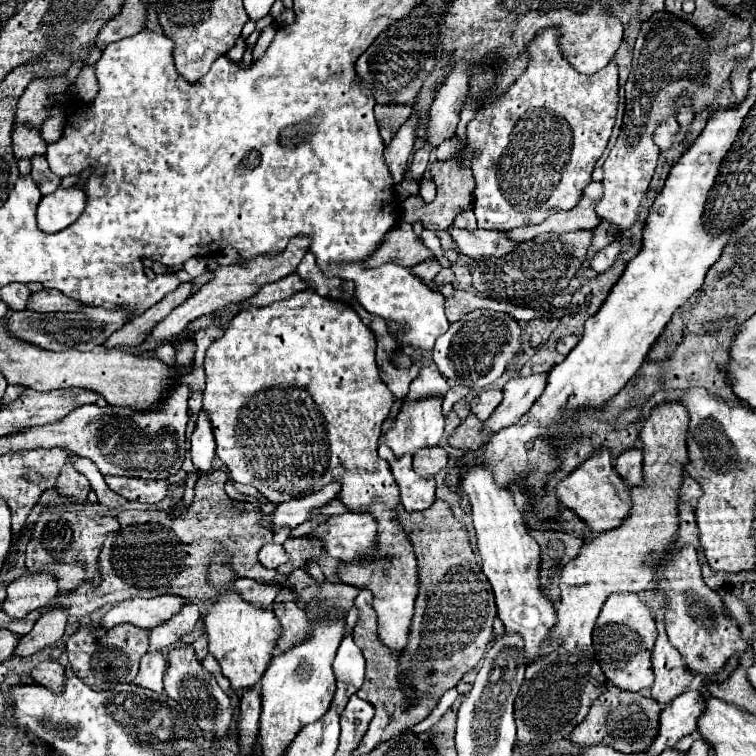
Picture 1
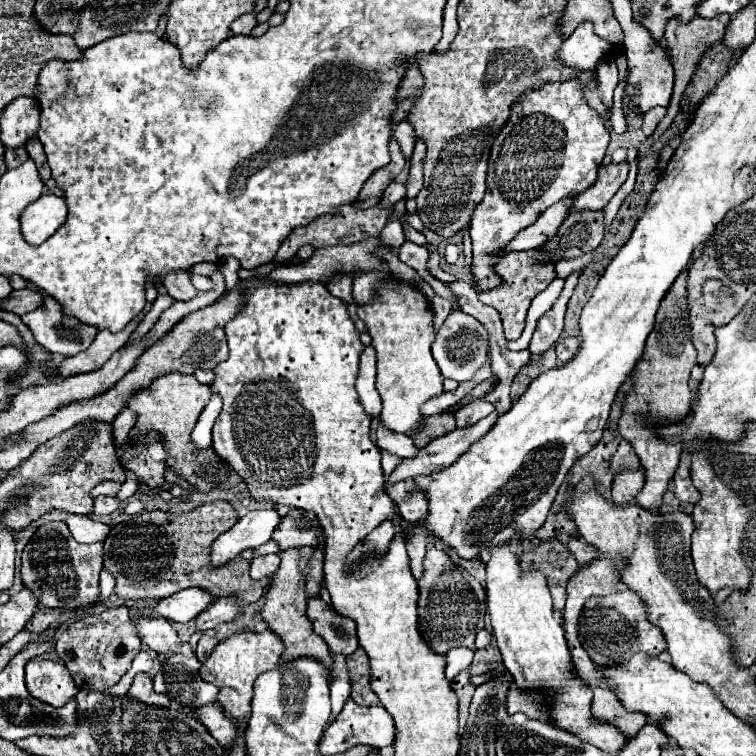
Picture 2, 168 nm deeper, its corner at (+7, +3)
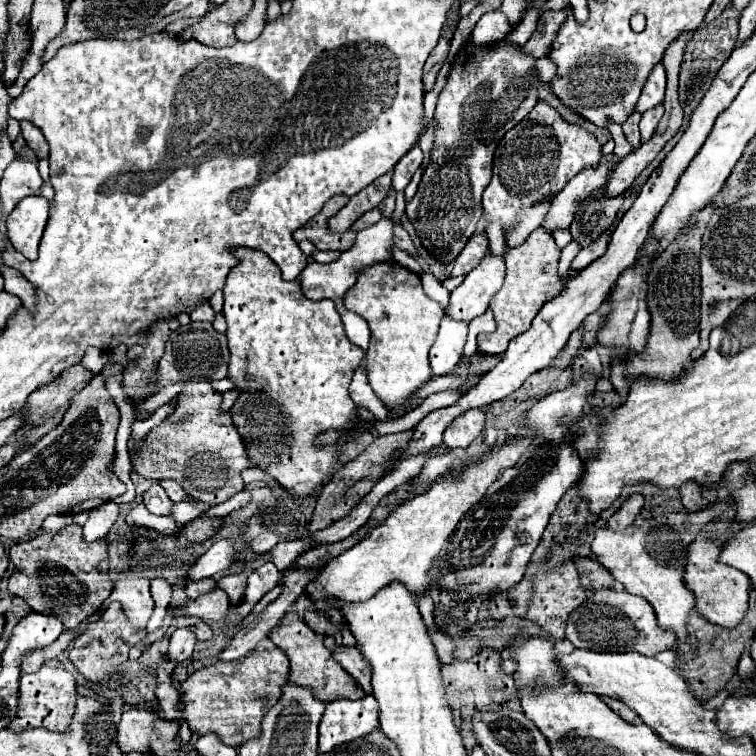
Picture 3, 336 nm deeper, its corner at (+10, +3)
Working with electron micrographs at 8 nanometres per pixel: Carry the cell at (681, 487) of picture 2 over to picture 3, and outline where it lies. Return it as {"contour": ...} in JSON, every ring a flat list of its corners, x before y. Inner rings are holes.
{"contour":[[693,480,681,484,679,494,681,494,683,506,685,506,689,512,697,512,697,510,705,508,707,504,716,503,718,499,715,489,703,490,703,488,701,488,697,482,693,482]]}

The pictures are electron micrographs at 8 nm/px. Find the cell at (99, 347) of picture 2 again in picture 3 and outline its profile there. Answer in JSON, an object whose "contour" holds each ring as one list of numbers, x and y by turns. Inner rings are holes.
{"contour":[[73,364,73,368,61,372,57,380,43,384,41,388,37,388,37,392,29,394,29,400,25,404,25,408,29,408,27,424,39,424,29,442,37,442,61,422,65,410,69,408,71,396,85,388,91,378,93,372,89,368,85,368,83,364]]}

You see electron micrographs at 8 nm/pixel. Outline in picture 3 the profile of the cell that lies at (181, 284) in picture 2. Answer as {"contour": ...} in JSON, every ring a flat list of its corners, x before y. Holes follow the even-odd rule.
{"contour":[[203,300,189,310,189,318,191,318,191,320,209,320,209,322,211,322,211,320,213,320,213,314,215,314,215,312,213,312,211,304,209,304,209,302,203,302]]}

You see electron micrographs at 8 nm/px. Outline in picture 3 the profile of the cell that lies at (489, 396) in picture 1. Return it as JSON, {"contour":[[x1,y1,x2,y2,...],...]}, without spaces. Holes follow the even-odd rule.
{"contour":[[475,408,473,412,465,412,465,416,459,416,449,424,449,428,443,434,443,442,449,448,467,448,483,430,485,424,485,412,481,408]]}

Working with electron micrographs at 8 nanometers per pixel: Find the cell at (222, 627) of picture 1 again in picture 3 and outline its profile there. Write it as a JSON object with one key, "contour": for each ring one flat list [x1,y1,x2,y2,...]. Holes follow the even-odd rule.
{"contour":[[279,648,253,650,241,660,215,660,209,666,193,672,181,690,183,718,197,734,217,732,229,746,241,746,261,730,261,718,281,696,281,684,287,682,289,660]]}

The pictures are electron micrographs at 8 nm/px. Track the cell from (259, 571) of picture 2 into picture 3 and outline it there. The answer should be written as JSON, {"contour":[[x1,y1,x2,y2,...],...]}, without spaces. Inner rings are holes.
{"contour":[[265,562,261,568,253,570,247,578,247,588,245,588,245,602,241,604,239,616,247,616,251,612,251,606,257,604,263,594,267,594,269,590,275,588,275,584,279,582,279,570,273,562]]}

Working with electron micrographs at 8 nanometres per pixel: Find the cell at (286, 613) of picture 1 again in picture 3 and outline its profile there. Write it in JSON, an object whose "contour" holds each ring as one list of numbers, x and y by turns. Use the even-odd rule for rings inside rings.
{"contour":[[295,610,287,612,283,616,283,620,273,628,273,632,269,634,271,642,281,648,289,662,291,662,291,668,289,668,289,680,293,684,299,684,299,686,311,686,315,696,319,700,325,700,325,702,333,702,333,700,339,700,339,698,363,698,363,690,355,688,353,684,353,678,341,668,339,662,335,662,335,658,331,656,329,648,323,644,323,638,317,636,301,618]]}

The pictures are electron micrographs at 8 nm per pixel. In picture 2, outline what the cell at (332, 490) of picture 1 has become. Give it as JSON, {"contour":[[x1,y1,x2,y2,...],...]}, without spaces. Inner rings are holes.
{"contour":[[252,510,244,518,240,518,228,532,216,538,212,544,212,566,224,566,234,556,242,554,244,550,254,550,272,538,276,524,280,522,278,512,272,510]]}

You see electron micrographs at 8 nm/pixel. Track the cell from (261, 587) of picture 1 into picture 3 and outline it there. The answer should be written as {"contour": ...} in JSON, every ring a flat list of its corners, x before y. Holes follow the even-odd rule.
{"contour":[[177,628,169,638,167,656,177,660,177,662,183,662,183,660,191,658,195,642,197,642,197,638,195,638,195,632,191,628]]}

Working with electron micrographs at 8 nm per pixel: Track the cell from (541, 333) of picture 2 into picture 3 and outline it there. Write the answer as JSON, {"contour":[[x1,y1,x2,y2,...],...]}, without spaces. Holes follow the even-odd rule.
{"contour":[[603,234,599,240,595,240,591,246,587,246,587,248,581,248,579,250,579,254,573,258,573,262,571,262,571,270,581,270,581,268,587,268,595,258,599,258,605,250,607,250,607,244,609,244,609,238,607,238,607,234]]}

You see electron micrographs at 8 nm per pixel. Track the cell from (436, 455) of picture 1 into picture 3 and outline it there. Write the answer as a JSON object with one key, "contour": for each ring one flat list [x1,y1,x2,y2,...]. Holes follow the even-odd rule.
{"contour":[[359,368,359,372,353,376,351,380,351,398,357,406,369,410,377,422,383,422,387,418,387,408,377,400,377,396,371,392,371,386,367,382,367,376,363,374,363,370]]}

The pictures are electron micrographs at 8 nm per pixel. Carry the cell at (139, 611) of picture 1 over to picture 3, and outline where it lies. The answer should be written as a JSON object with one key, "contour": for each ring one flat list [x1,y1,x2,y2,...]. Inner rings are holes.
{"contour":[[211,590,201,594,195,600,185,600,173,608,173,614,179,616,197,616,201,620,223,620,229,612,229,596,223,590]]}

